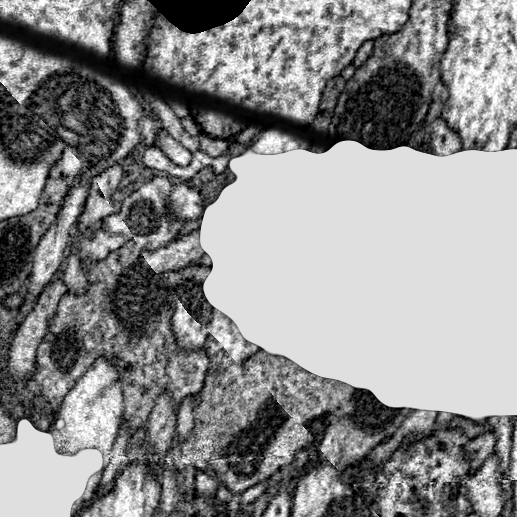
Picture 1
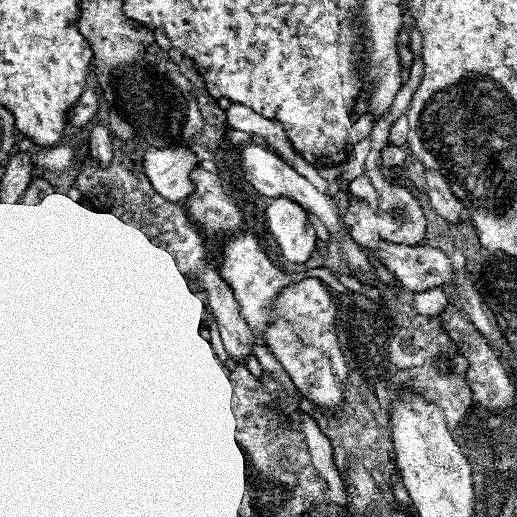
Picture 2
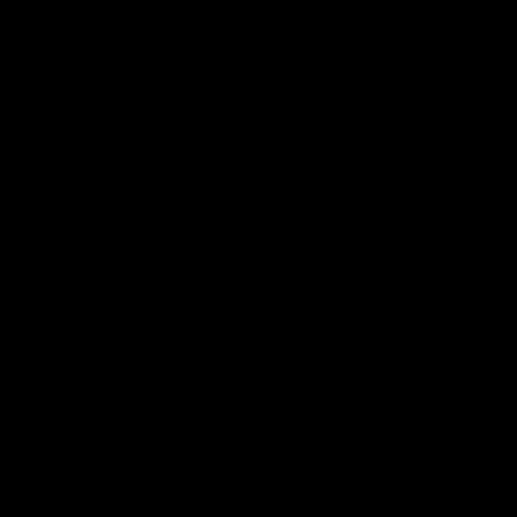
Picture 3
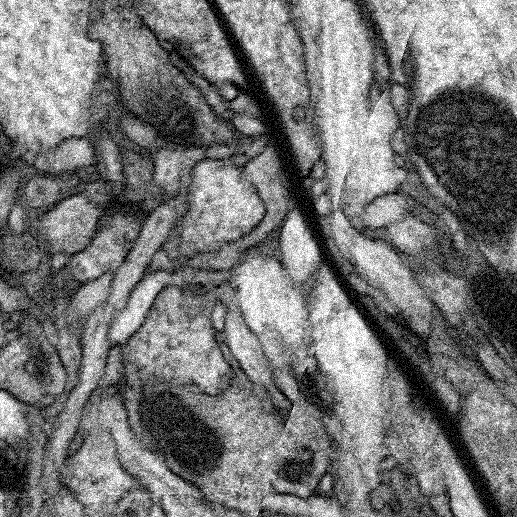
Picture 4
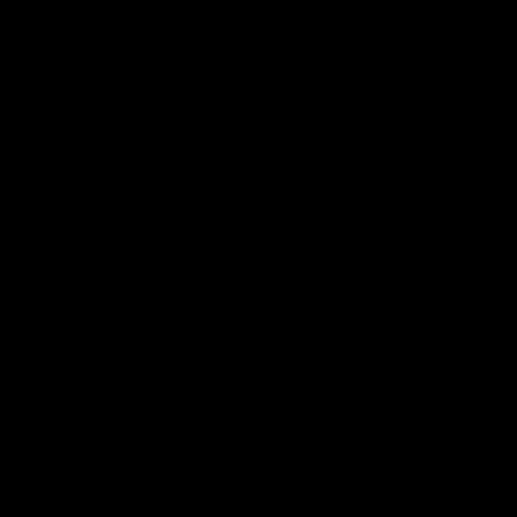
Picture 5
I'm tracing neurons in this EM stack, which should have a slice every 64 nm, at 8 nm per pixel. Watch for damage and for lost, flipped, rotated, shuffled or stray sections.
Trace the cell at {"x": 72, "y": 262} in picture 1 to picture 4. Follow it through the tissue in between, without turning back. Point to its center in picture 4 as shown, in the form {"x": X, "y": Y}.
{"x": 423, "y": 329}

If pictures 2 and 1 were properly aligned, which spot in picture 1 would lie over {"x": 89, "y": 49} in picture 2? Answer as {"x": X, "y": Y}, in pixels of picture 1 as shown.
{"x": 437, "y": 65}

